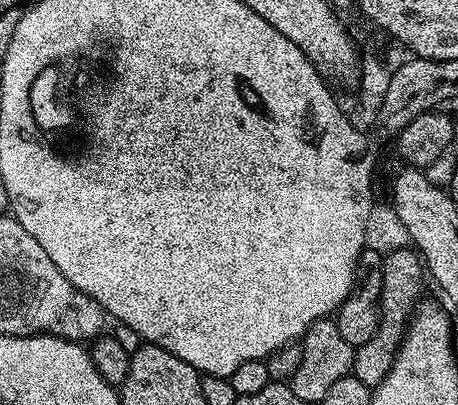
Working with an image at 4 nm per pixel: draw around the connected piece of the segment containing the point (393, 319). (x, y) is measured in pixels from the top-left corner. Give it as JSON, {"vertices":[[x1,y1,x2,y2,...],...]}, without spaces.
{"vertices":[[411,248,394,250,383,254,383,258,378,329,366,343,355,346,352,354,351,376,357,377,361,383,366,383,369,387,380,385,382,379,386,379,386,375,390,373,390,367,394,363,400,344,404,342,404,333,408,329,408,323,421,300,419,297,424,289,424,281,426,282,424,262,420,254]]}

